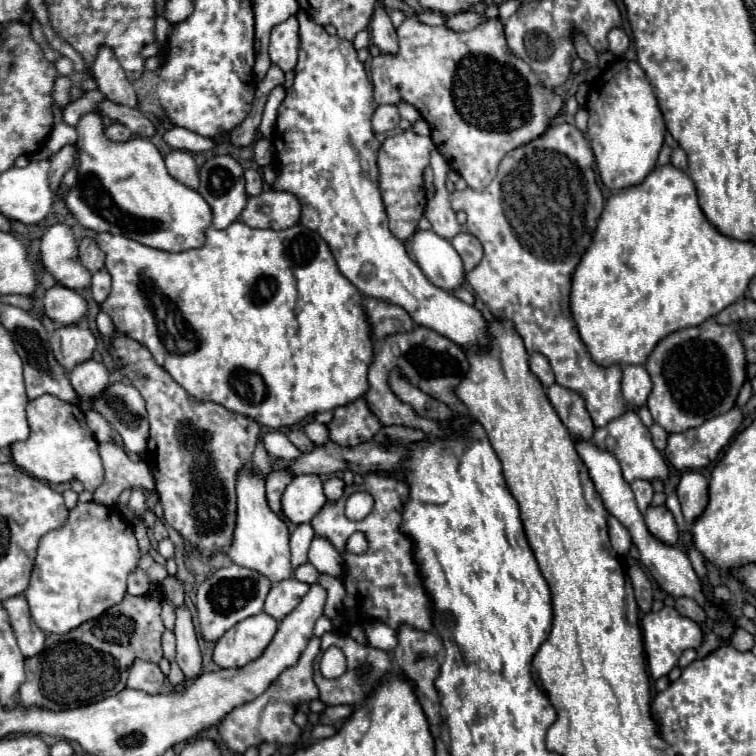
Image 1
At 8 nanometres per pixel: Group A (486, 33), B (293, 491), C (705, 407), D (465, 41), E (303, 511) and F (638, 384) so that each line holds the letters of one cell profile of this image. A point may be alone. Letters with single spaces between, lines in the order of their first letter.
A D
B E
C
F

